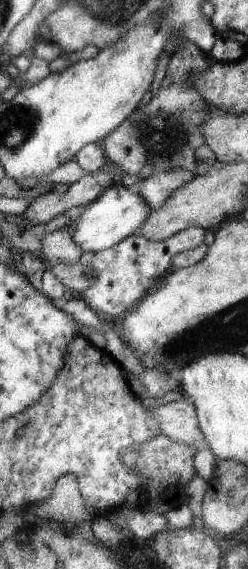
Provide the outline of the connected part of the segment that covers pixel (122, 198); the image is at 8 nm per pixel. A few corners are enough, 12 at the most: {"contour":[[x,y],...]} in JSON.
{"contour":[[134,187],[105,189],[73,226],[83,253],[138,233],[153,209]]}

